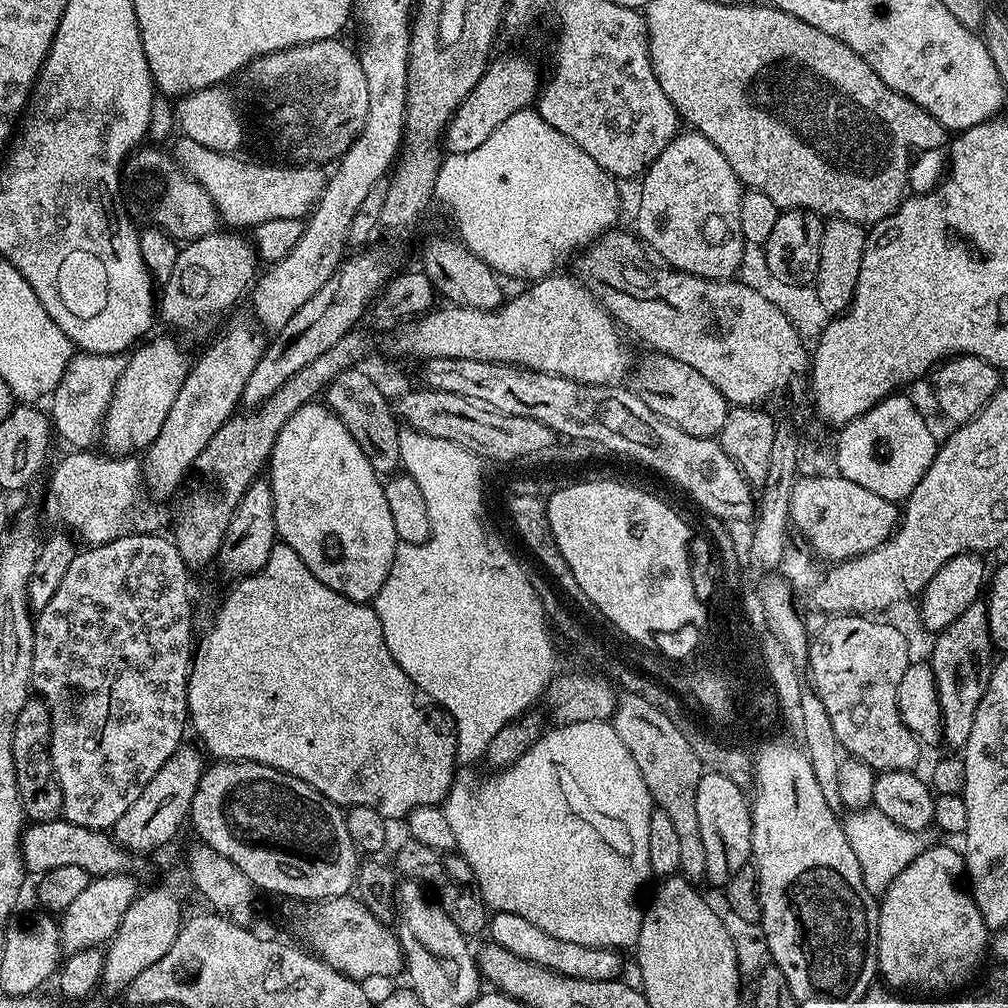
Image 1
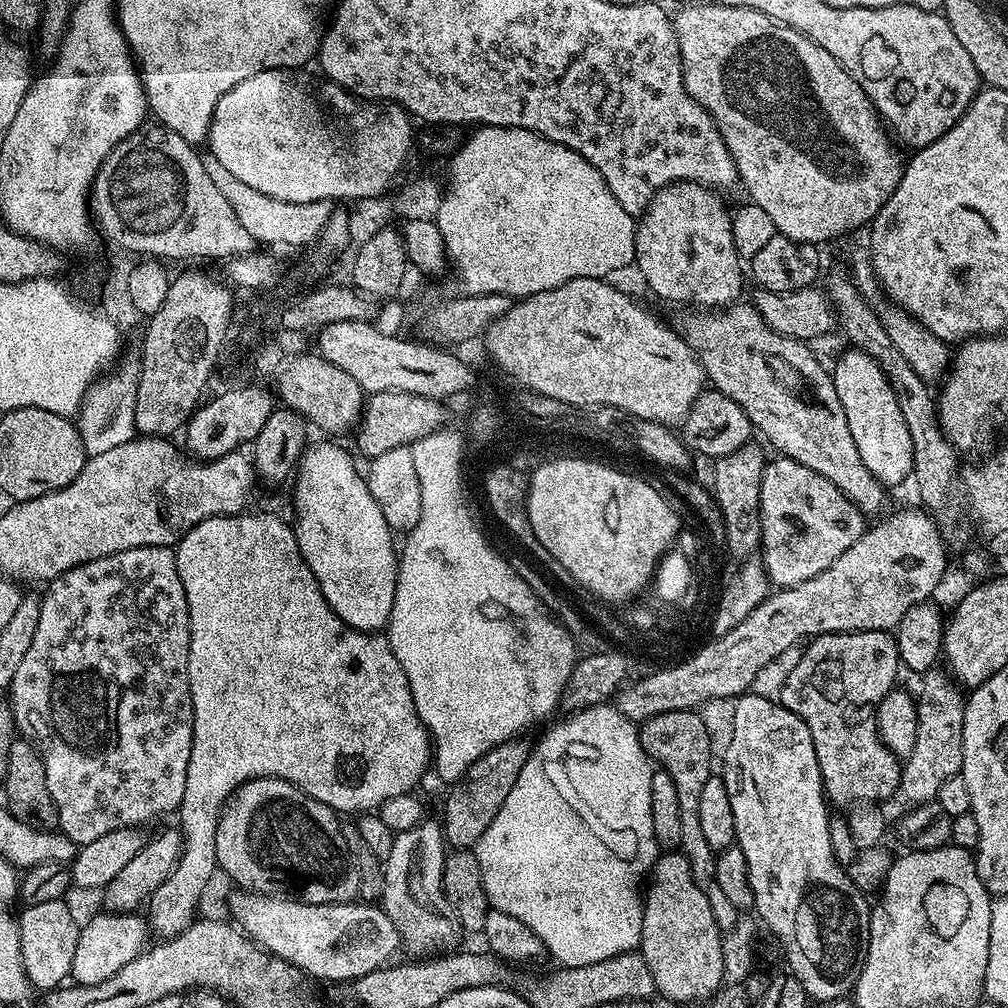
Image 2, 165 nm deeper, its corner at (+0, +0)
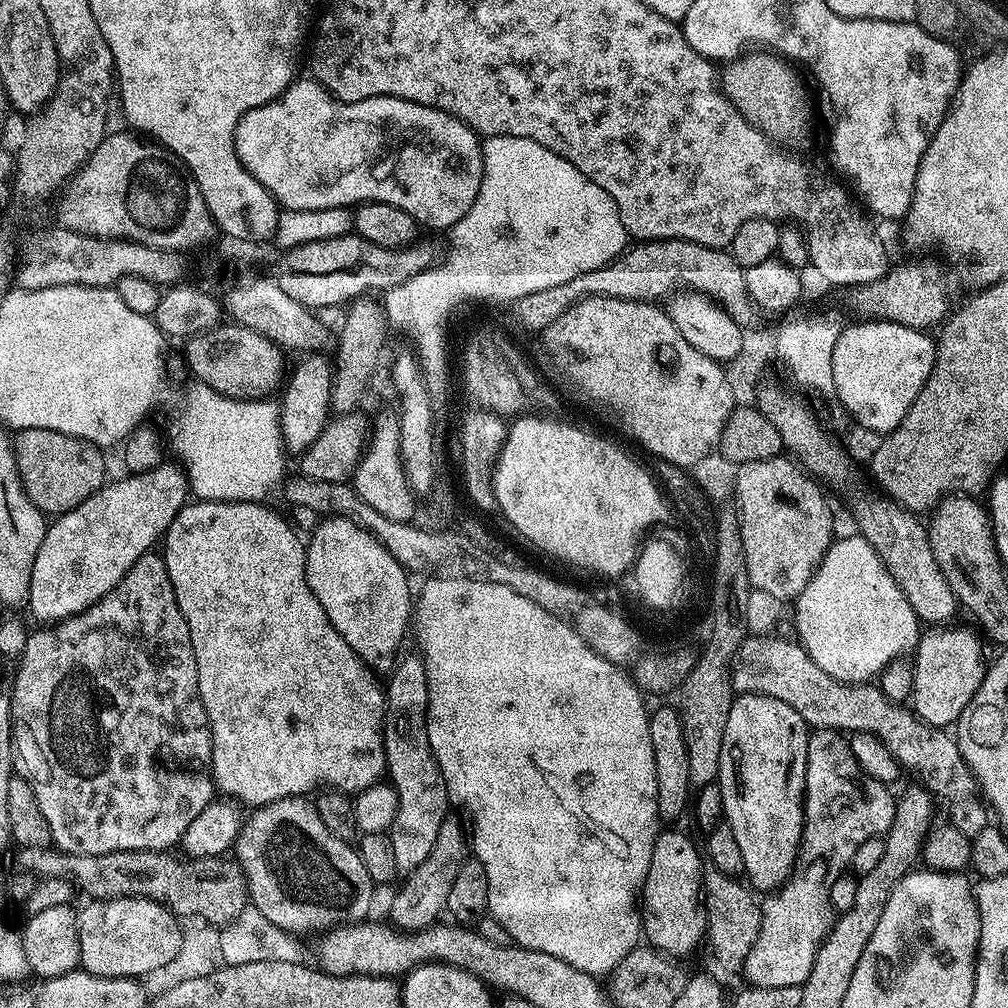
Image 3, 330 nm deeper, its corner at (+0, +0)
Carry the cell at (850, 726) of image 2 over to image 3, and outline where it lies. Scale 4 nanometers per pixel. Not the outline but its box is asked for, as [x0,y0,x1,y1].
[743,730,896,988]

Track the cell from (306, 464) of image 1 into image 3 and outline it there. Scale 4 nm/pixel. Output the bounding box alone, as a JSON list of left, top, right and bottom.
[306,518,414,674]

